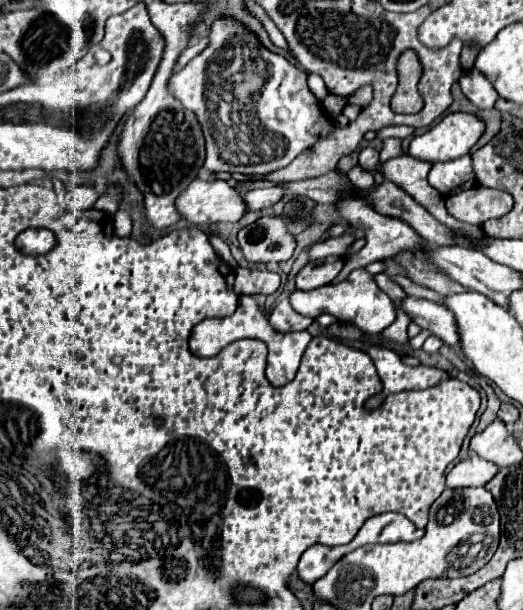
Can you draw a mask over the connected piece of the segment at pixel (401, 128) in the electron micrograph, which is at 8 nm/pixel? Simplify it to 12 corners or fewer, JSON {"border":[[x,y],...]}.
{"border":[[404,124],[386,126],[376,132],[376,138],[384,140],[390,136],[408,138],[416,130]]}

